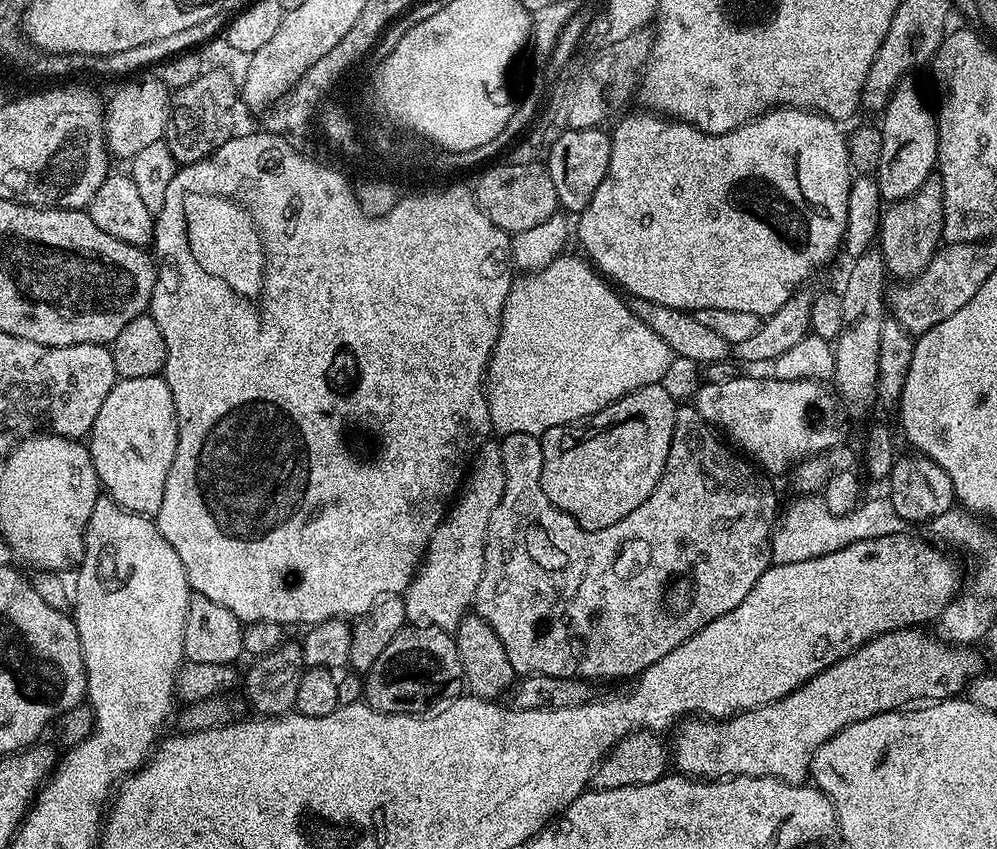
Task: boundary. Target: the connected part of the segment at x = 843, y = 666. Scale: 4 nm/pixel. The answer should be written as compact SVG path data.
M919 627L898 628L894 632L883 632L881 636L876 636L872 640L866 641L858 650L854 650L846 658L834 662L828 668L822 670L814 678L806 681L798 690L786 694L786 698L777 700L775 704L766 704L761 708L755 708L749 712L737 712L735 716L730 716L726 720L715 721L711 718L688 718L675 729L672 744L670 740L670 760L677 773L689 778L699 778L702 780L723 780L729 776L773 776L775 780L785 780L787 784L804 784L809 779L812 771L812 759L819 748L823 746L834 734L841 732L846 726L854 722L862 722L871 716L877 716L883 712L894 712L907 709L917 702L939 702L959 697L967 689L970 681L981 671L980 656L976 652L971 652L968 646L953 646L935 635L929 634Z

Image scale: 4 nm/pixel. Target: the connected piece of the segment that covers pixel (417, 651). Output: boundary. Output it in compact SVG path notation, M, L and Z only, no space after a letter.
M405 627L382 650L378 662L370 666L363 685L363 699L379 712L424 714L455 700L466 685L453 633L442 628Z

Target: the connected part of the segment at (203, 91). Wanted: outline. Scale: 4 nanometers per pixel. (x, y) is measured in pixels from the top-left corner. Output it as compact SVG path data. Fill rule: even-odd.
M209 67L190 86L175 89L170 100L170 127L166 133L166 143L170 154L177 165L197 164L202 158L214 154L218 146L222 146L237 131L236 128L236 100L238 104L238 84L232 81L228 72L220 68Z

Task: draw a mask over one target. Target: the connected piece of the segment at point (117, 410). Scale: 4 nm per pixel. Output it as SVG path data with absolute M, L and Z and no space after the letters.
M163 375L117 379L110 394L106 394L106 402L102 402L102 410L98 410L98 418L94 418L86 447L107 499L128 512L155 517L162 506L166 474L170 474L176 453L174 398Z

